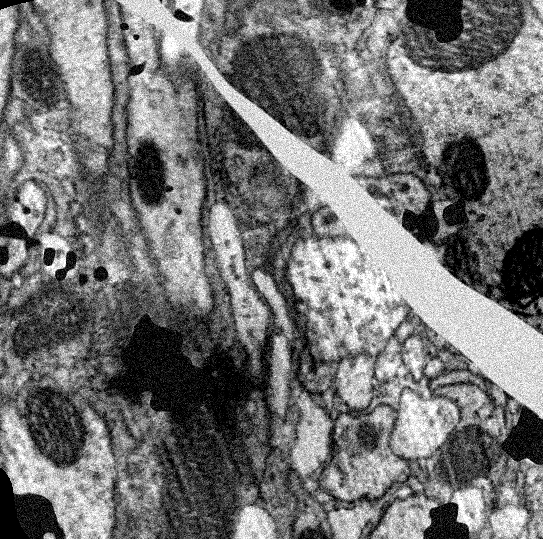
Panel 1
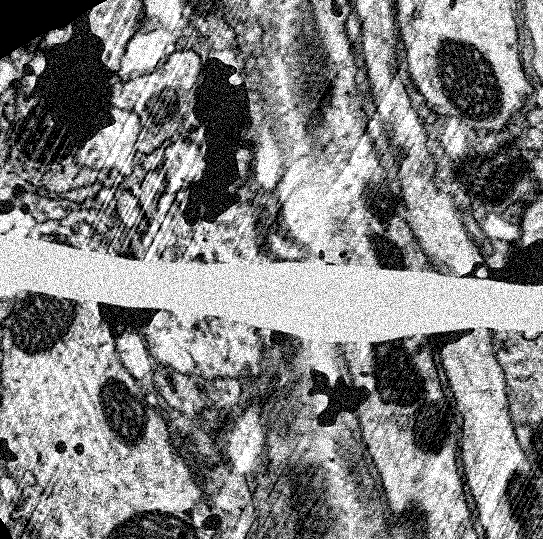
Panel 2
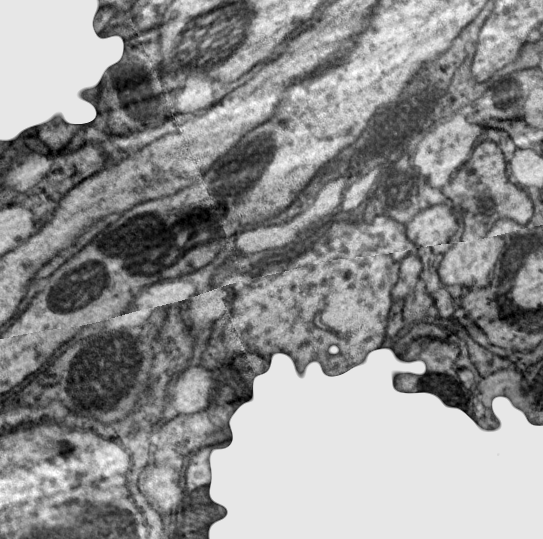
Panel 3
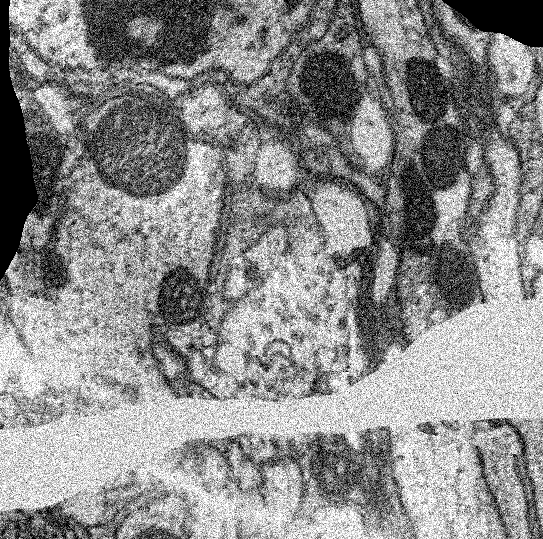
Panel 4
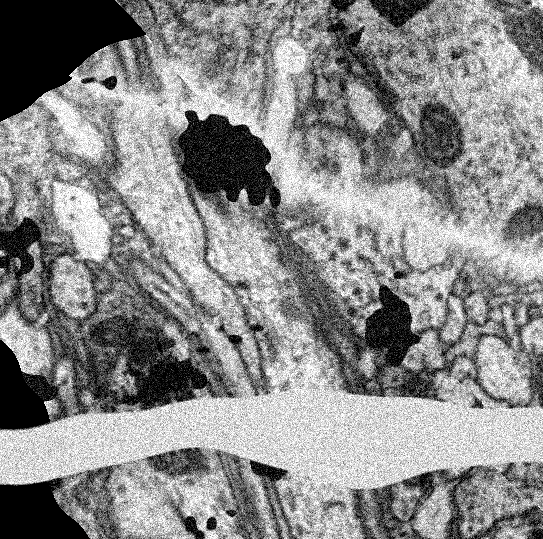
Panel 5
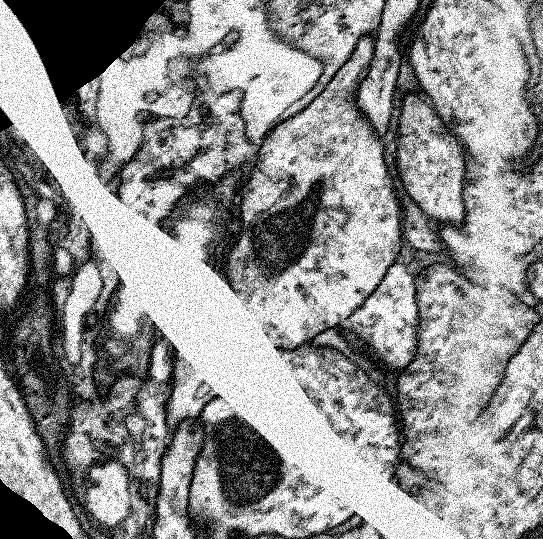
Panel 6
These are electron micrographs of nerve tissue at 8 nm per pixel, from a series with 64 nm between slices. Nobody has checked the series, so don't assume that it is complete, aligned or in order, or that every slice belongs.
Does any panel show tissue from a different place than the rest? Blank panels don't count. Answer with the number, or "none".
6

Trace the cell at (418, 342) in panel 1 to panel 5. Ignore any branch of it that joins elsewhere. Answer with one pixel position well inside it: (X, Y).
(477, 306)

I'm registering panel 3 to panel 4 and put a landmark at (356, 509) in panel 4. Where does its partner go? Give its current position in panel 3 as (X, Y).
(416, 148)

